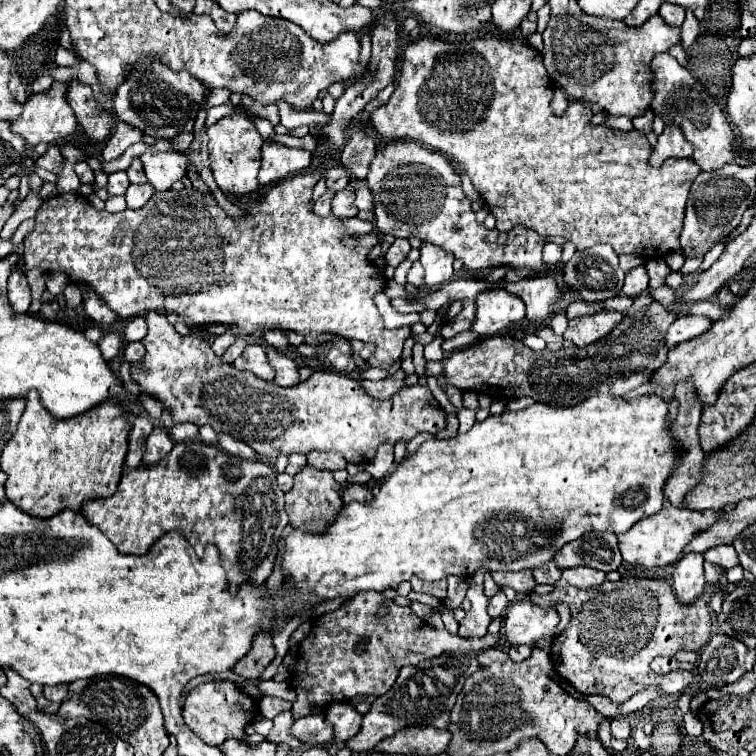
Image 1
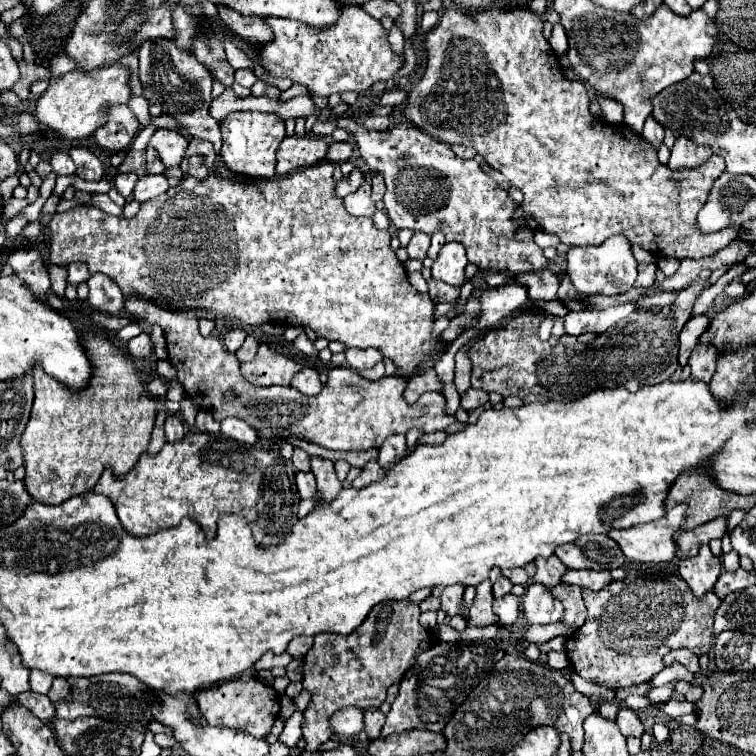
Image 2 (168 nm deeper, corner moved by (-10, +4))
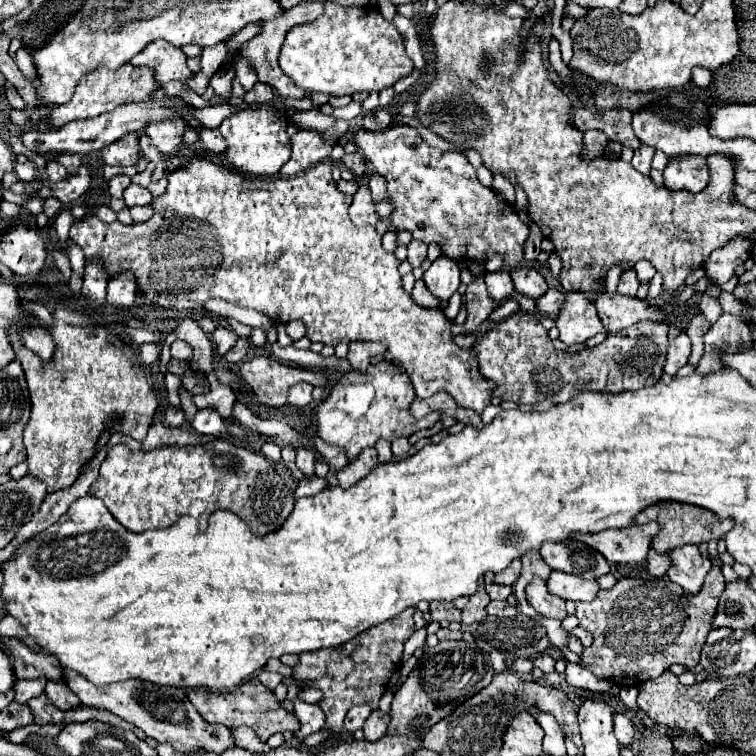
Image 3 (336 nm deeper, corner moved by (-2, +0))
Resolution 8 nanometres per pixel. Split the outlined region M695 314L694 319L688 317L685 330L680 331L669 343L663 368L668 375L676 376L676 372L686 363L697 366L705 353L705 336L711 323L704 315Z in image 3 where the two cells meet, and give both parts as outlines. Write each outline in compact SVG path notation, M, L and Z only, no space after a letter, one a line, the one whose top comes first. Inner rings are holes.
M696 312L696 317L691 319L688 317L688 322L685 326L685 333L691 341L691 353L688 356L688 364L697 366L700 359L705 353L705 336L711 323L704 318L704 315Z
M685 330L680 331L669 343L664 372L676 376L676 372L686 365L689 353L691 353L691 341Z

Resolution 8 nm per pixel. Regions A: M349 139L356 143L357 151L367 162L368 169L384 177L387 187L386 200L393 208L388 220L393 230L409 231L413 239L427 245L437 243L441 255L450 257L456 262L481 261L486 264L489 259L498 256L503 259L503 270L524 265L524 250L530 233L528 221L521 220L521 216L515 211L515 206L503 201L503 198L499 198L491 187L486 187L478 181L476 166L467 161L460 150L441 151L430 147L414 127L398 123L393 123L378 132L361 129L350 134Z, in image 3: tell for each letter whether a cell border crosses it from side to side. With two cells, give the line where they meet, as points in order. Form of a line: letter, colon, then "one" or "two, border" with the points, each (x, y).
A: one

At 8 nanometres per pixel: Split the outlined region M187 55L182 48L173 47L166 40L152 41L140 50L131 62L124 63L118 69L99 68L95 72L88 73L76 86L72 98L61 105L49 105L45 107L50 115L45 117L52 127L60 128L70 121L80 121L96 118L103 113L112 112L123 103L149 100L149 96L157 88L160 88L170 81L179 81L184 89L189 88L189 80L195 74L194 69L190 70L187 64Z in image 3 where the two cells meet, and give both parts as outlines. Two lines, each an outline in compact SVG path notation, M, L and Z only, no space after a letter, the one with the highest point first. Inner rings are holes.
M166 40L152 41L132 57L132 65L147 67L153 71L153 80L160 88L170 81L179 81L184 89L189 88L189 80L195 74L187 64L187 55L182 48L173 47Z
M128 62L114 70L99 68L95 72L88 73L88 76L84 76L68 102L45 107L46 111L50 111L50 115L45 117L45 121L54 128L60 128L70 121L96 118L103 113L112 112L123 103L147 102L151 93L156 89L157 85L153 80L153 71L147 67L132 65L132 62Z

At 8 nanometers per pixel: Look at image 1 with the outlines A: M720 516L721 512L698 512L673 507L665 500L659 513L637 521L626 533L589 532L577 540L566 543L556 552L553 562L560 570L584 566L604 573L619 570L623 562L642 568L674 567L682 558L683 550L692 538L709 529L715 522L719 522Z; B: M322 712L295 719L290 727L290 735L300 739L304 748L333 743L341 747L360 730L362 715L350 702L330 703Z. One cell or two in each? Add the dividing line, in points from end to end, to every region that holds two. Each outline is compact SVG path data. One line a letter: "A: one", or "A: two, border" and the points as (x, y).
A: two, border (617, 534), (616, 540), (623, 561)
B: two, border (323, 713), (323, 716), (332, 727), (334, 742)

